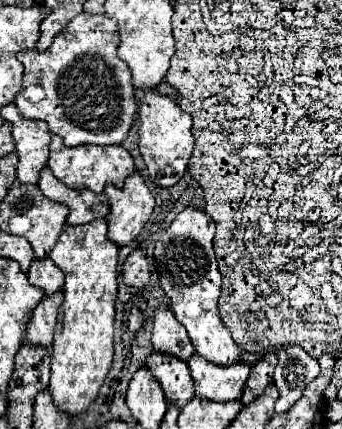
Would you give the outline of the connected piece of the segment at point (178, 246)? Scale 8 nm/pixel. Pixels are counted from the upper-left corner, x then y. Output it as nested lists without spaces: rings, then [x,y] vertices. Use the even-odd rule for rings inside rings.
[[[185,208],[155,242],[153,258],[159,272],[159,284],[171,302],[173,314],[187,328],[195,352],[213,364],[229,366],[239,360],[241,348],[233,342],[231,332],[219,320],[217,298],[221,294],[221,274],[213,252],[213,234],[215,222],[203,210]]]

